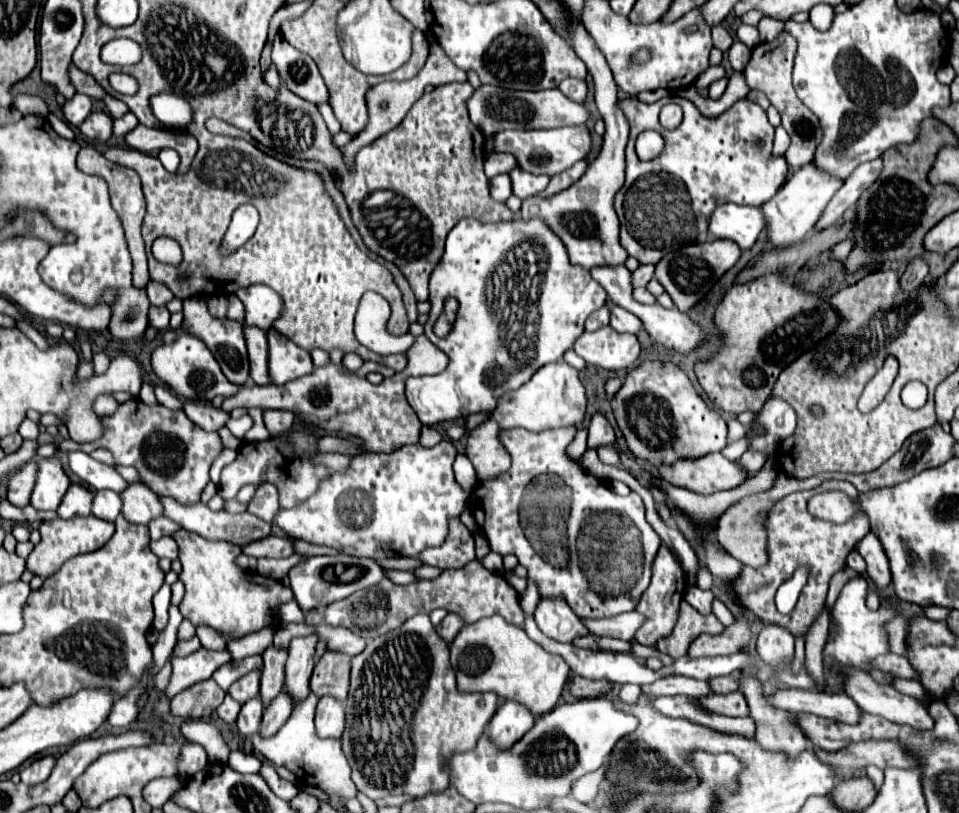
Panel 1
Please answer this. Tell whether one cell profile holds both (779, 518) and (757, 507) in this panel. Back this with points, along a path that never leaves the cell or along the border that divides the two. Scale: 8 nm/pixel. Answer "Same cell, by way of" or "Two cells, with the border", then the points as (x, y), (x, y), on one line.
Two cells, with the border (744, 565), (762, 568), (768, 564), (768, 534), (764, 521), (766, 521), (770, 511), (780, 501), (783, 501), (783, 498), (799, 491)

